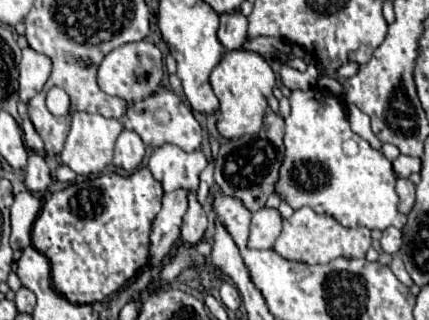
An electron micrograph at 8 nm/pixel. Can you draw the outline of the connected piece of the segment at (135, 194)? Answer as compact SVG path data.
M139 167L133 173L121 175L117 171L93 175L71 183L63 191L51 193L33 225L31 241L51 263L53 287L71 303L95 303L103 301L111 293L119 291L127 279L137 275L149 261L149 231L155 215L161 209L163 187L157 183L147 167Z

